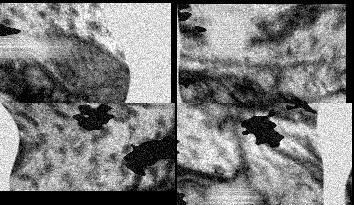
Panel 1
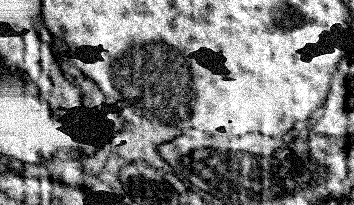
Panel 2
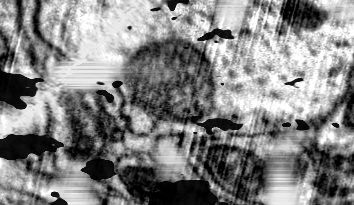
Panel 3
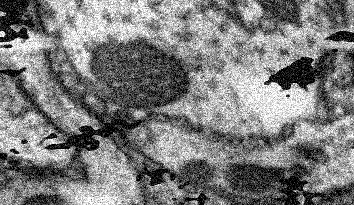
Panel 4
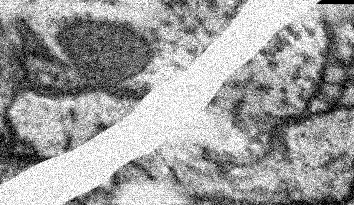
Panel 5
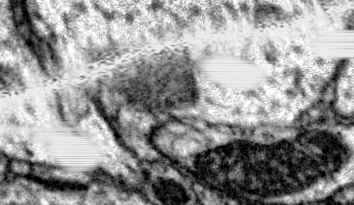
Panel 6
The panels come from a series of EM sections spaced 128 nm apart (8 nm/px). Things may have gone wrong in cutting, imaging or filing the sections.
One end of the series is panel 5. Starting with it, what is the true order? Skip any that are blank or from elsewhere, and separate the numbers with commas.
5, 1, 4, 6, 2, 3

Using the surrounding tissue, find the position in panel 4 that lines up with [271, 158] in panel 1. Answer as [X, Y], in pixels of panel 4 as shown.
[114, 153]

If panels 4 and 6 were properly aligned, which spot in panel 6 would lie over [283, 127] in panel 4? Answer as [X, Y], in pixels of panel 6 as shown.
[297, 117]

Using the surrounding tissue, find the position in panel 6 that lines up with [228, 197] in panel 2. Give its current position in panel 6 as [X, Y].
[240, 194]

